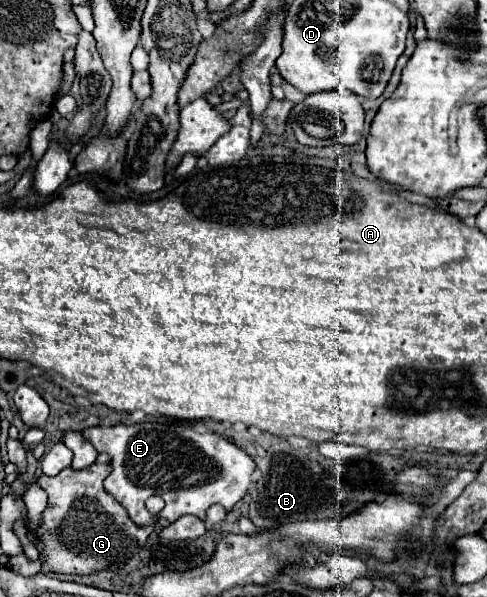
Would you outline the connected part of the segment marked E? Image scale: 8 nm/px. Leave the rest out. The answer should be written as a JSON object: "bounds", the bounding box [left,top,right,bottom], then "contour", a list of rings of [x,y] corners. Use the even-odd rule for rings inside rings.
{"bounds":[84,422,256,524],"contour":[[[144,422],[144,424],[116,424],[116,426],[94,426],[94,428],[86,428],[84,430],[84,438],[98,450],[98,452],[106,452],[112,456],[112,474],[104,480],[104,488],[108,494],[112,494],[128,512],[128,516],[136,522],[136,524],[152,524],[154,518],[150,516],[150,512],[146,510],[146,498],[150,496],[162,496],[166,506],[160,512],[158,518],[166,518],[170,522],[178,520],[180,516],[192,514],[198,516],[200,520],[206,520],[206,512],[212,504],[220,504],[224,506],[226,514],[232,512],[234,504],[240,502],[248,488],[250,488],[250,476],[256,470],[254,460],[238,446],[234,446],[228,438],[216,434],[216,432],[196,432],[190,426],[178,426],[178,424],[152,424],[152,422]]]}

